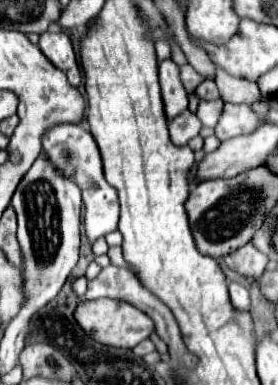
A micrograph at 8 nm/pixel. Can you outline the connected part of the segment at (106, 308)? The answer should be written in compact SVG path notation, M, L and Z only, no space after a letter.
M95 299L95 301L83 301L77 311L75 311L77 323L97 341L103 345L111 347L121 347L121 349L133 349L137 343L149 339L155 331L153 319L137 309L135 305L119 299Z

